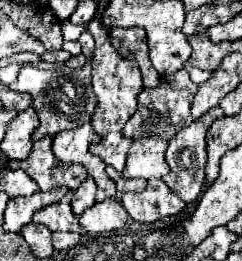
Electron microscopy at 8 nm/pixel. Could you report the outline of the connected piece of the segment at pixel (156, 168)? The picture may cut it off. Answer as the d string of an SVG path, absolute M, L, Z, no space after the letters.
M186 68L166 74L160 78L160 84L156 88L144 88L138 94L138 112L126 122L124 126L124 136L132 134L134 144L128 152L128 162L122 172L126 178L162 178L170 172L164 152L168 146L168 140L178 132L178 128L184 128L192 122L190 114L190 102L196 94L196 84L190 80Z

